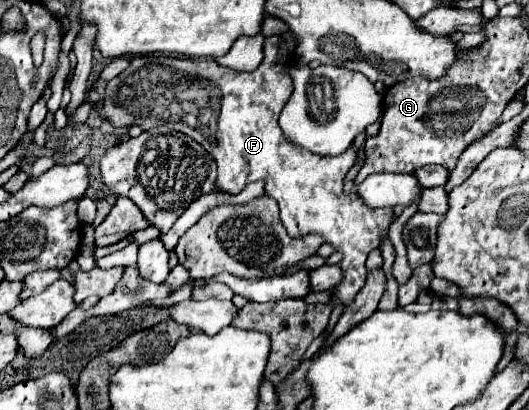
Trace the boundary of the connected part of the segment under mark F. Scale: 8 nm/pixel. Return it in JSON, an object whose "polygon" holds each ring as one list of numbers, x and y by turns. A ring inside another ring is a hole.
{"polygon":[[266,37,264,41,264,61,252,73,238,73,232,69,220,67,216,61,208,59,178,59,178,57,132,57,128,69,124,69,118,77,108,81,104,95,102,117,110,121,114,127,126,125,142,125,150,129,154,125,174,125,176,131,182,131,196,139,216,161,218,179,216,185,228,193,240,193,252,181,264,181,264,195,278,201,280,219,290,237,304,237,310,233,318,233,326,243,334,247,334,251,342,253,344,259,338,263,342,269,342,281,332,287,332,301,336,305,348,307,360,287,366,281,366,257,370,251,378,249,382,239,388,235,388,229,394,221,394,209,372,209,362,203,358,195,344,195,343,180,346,171,354,165,356,149,350,147,346,153,336,157,320,157,310,151,302,151,290,143,282,135,278,127,278,115,286,101,292,95,292,79,284,71,290,59,282,59,278,55,278,37],[212,109,218,109,218,125,216,137,212,137]]}

